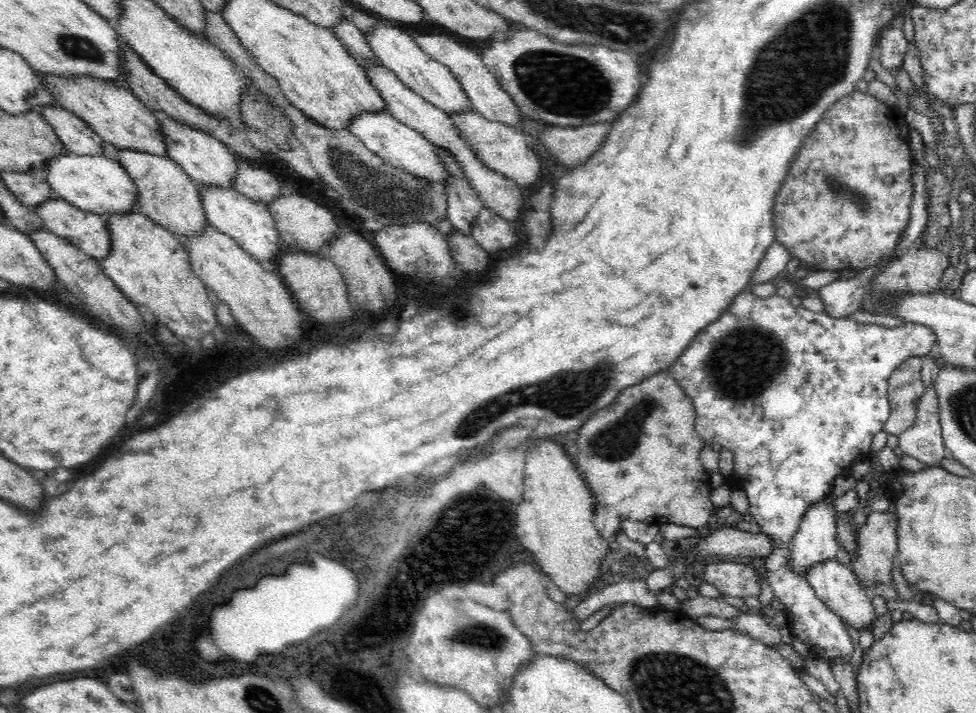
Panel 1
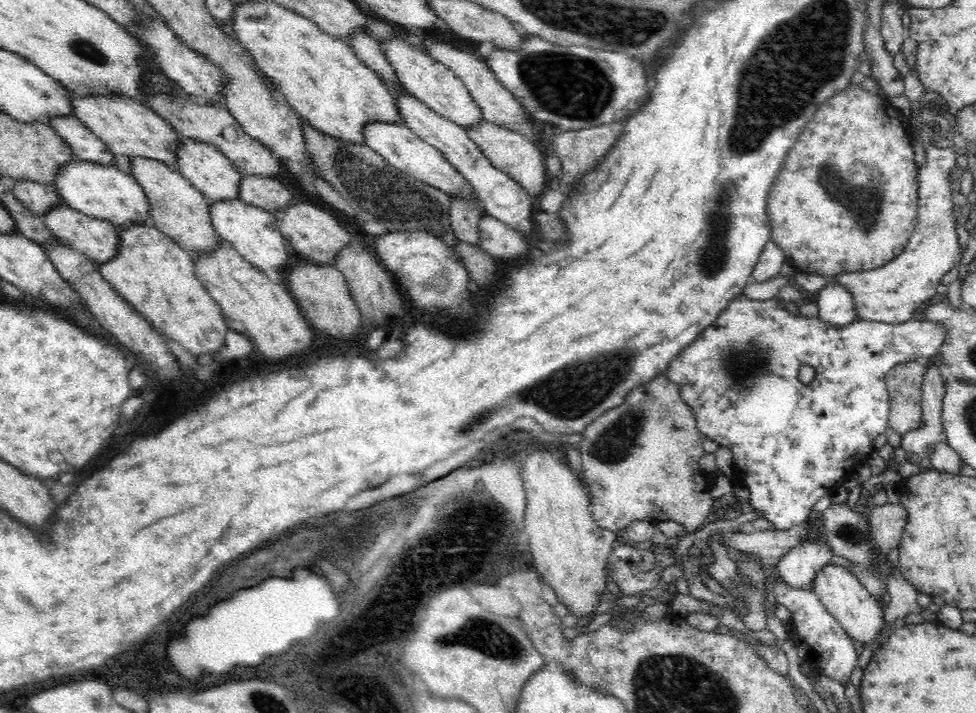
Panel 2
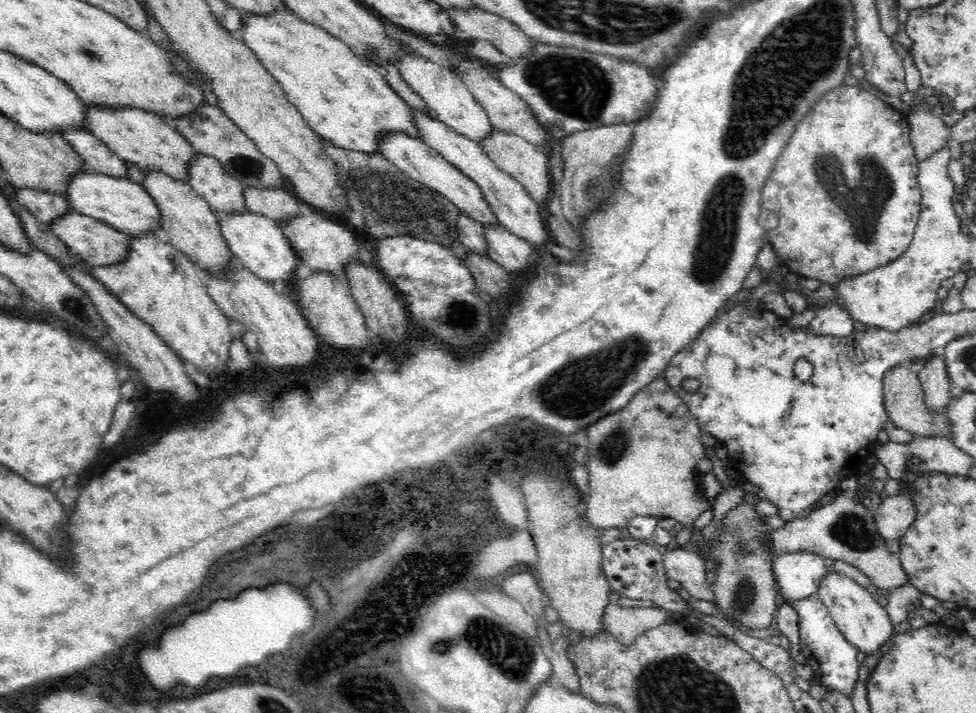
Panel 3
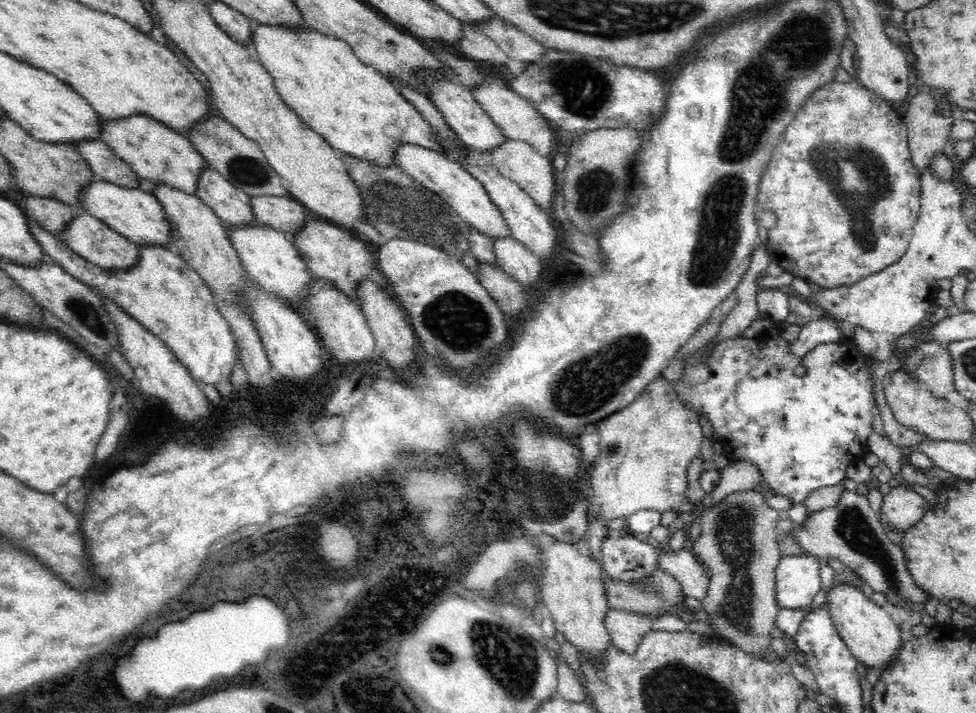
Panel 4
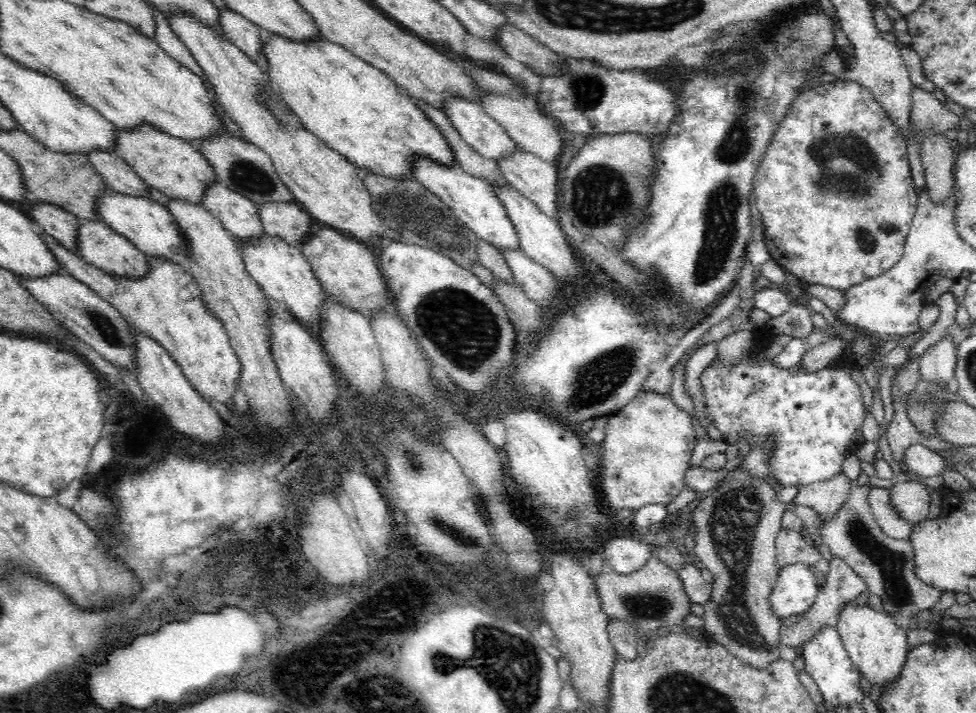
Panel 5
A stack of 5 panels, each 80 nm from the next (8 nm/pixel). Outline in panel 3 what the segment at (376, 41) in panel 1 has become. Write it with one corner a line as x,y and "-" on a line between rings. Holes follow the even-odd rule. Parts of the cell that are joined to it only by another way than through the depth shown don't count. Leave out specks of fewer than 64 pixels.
414,52
404,54
398,60
397,67
400,76
408,83
408,86
415,90
418,96
421,96
429,110
436,113
437,118
444,124
477,143
491,133
494,126
491,124
483,106
478,104
476,97
453,70
431,62
429,58
423,58
417,53
414,54

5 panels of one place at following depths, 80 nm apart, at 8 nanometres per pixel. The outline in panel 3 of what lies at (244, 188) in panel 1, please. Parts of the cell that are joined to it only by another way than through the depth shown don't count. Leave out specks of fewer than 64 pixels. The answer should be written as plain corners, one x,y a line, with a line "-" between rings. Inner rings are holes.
246,187
244,198
248,210
274,219
276,222
291,219
300,214
296,196
280,187

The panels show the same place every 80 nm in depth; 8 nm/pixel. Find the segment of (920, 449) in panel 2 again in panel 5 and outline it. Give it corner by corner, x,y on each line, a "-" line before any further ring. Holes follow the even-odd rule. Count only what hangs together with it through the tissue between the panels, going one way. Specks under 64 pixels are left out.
947,335
943,340
928,348
919,358
921,378
938,386
955,384
958,341
959,338

